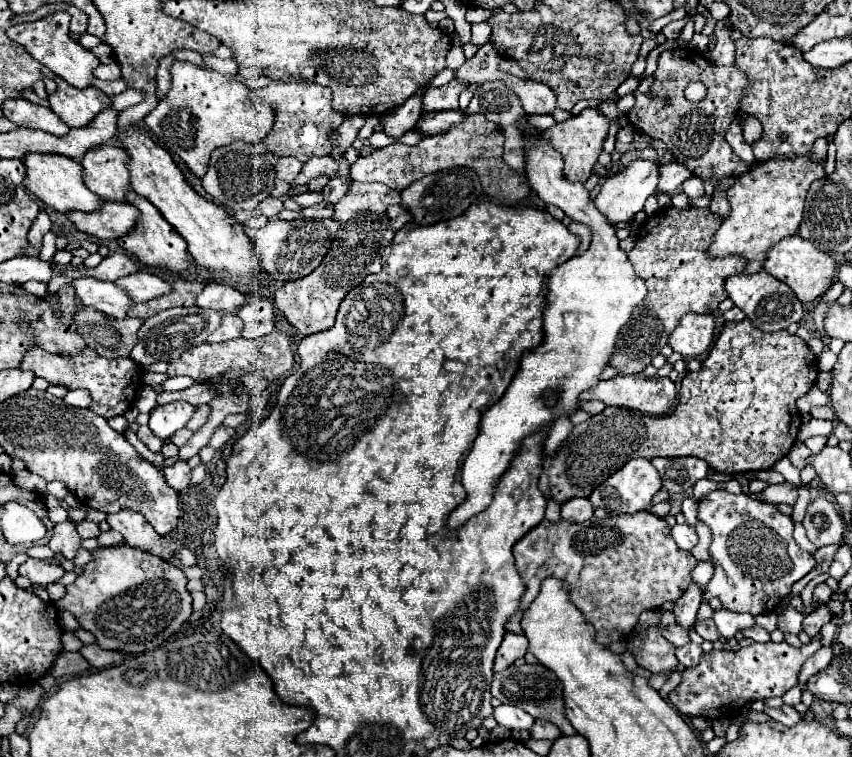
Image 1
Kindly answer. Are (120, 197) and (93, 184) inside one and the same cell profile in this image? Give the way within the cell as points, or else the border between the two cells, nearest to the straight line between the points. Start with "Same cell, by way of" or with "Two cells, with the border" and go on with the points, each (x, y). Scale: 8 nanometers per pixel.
Same cell, by way of (107, 191)

